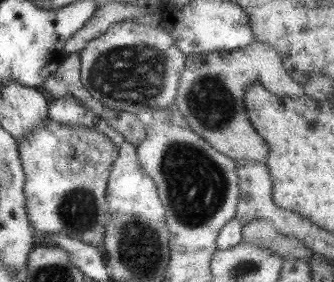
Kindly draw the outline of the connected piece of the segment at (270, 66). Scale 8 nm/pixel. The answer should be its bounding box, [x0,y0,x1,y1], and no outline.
[176,39,304,162]

